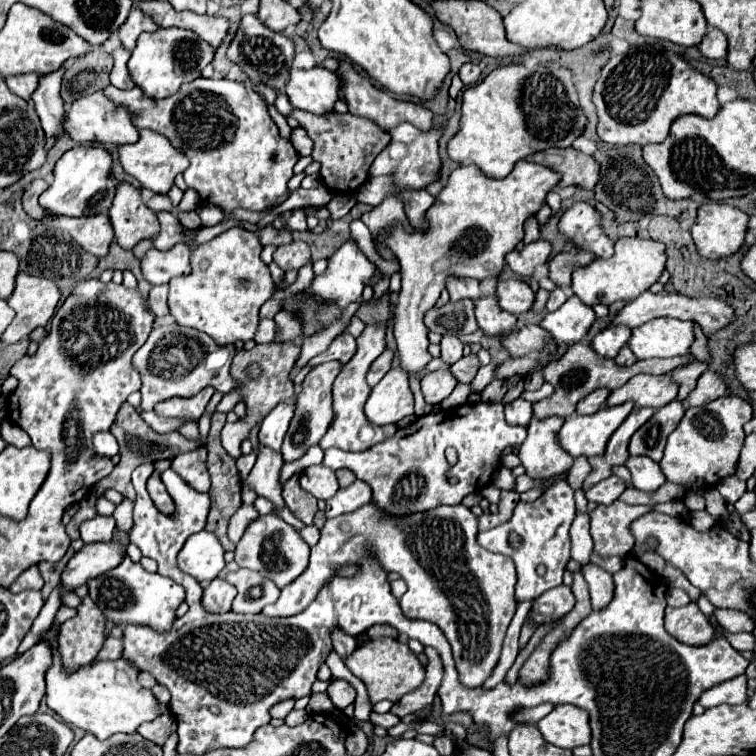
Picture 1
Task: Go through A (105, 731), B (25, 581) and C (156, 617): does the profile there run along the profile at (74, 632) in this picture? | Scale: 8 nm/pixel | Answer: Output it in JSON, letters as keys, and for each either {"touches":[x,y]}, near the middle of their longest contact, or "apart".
{"A":{"touches":[62,660]},"B":"apart","C":{"touches":[98,607]}}

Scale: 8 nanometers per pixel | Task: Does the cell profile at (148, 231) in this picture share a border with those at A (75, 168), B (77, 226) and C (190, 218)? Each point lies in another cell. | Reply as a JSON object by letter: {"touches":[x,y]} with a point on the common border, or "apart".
{"A":{"touches":[113,197]},"B":{"touches":[111,225]},"C":"apart"}

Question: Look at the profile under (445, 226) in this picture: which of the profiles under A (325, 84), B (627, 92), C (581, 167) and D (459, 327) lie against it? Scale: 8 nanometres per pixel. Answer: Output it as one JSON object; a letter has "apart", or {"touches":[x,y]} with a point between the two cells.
{"A":"apart","B":"apart","C":{"touches":[549,168]},"D":{"touches":[423,315]}}

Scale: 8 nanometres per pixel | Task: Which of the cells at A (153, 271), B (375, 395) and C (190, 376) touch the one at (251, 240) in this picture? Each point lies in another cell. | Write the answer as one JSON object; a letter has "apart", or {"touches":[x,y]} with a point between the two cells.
{"A":{"touches":[186,274]},"B":"apart","C":{"touches":[196,329]}}

